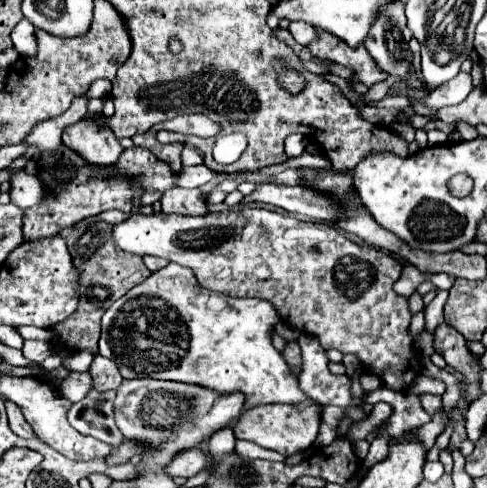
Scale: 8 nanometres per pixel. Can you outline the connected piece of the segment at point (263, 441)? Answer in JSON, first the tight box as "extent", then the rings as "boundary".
{"extent":[233,404,321,456],"boundary":[[[265,404],[265,406],[253,406],[251,410],[243,412],[239,420],[233,424],[235,438],[255,442],[263,448],[275,450],[283,456],[291,456],[297,452],[305,452],[317,438],[321,426],[321,406],[309,404],[305,408],[291,406],[291,404]]]}

